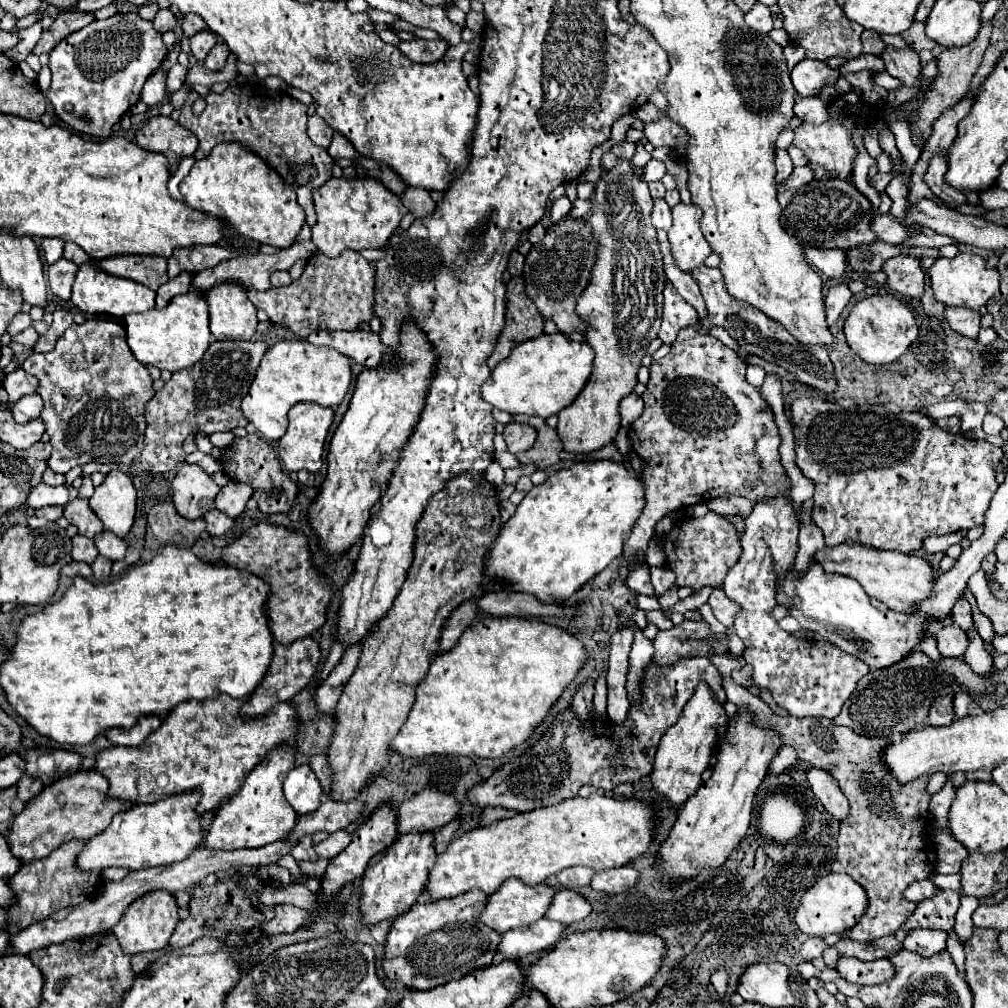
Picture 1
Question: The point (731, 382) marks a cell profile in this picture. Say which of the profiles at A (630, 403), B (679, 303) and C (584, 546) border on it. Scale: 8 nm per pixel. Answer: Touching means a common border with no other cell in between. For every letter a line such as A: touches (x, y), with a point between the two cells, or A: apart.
A: touches (640, 413)
B: touches (680, 331)
C: touches (638, 517)

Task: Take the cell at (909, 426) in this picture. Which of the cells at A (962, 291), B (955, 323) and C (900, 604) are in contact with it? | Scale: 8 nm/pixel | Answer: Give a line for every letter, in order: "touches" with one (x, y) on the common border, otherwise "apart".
A: apart
B: apart
C: touches (893, 549)

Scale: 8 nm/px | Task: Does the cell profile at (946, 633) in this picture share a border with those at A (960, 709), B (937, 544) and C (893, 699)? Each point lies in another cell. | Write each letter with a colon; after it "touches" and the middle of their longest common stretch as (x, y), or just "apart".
A: apart
B: apart
C: touches (952, 656)

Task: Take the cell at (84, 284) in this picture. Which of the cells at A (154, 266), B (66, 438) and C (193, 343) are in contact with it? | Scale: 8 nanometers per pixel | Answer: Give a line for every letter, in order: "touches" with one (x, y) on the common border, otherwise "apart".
A: touches (122, 277)
B: touches (104, 317)
C: touches (138, 312)

